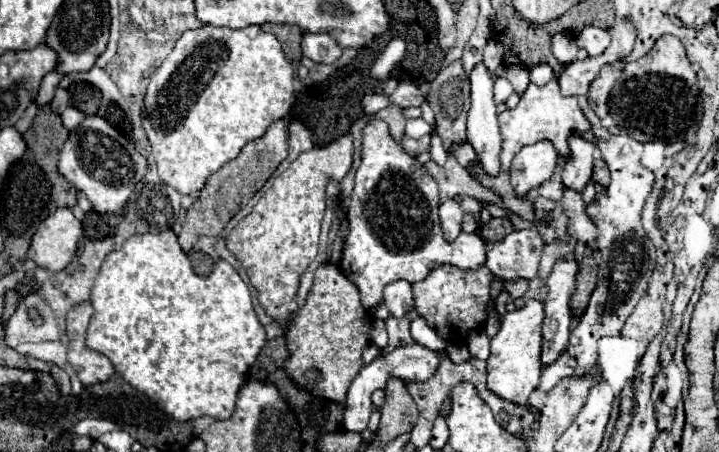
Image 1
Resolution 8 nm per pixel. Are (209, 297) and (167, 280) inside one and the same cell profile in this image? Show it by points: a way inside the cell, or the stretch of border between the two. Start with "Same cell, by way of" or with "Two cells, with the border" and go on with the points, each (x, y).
Same cell, by way of (194, 290), (172, 293)

